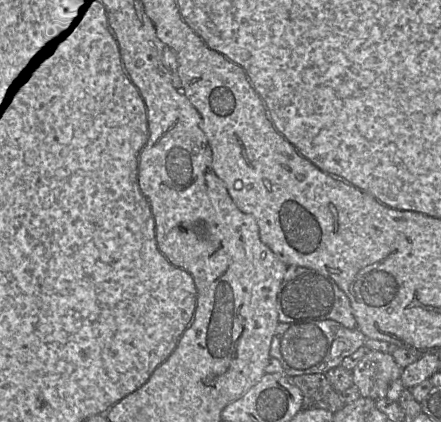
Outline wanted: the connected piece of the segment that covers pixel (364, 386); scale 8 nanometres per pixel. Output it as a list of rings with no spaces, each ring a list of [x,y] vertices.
[[[368,351],[352,371],[353,384],[360,396],[383,399],[391,383],[400,378],[402,370],[391,354]]]

